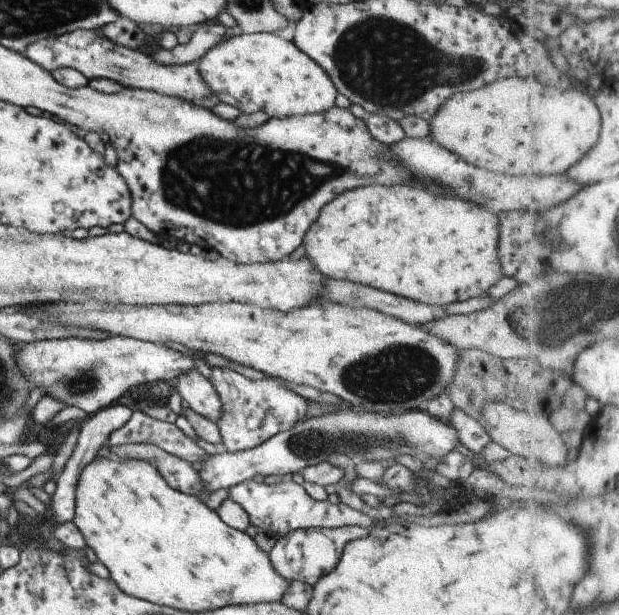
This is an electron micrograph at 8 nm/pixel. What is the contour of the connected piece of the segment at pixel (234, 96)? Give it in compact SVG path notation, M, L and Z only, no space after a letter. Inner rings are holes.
M242 33L238 36L229 37L215 45L212 45L196 62L198 74L202 79L202 82L208 87L208 90L212 95L216 96L220 102L224 102L226 104L230 104L230 106L234 106L234 108L238 108L241 112L245 112L246 114L250 114L251 112L264 112L270 117L290 117L290 116L298 116L305 115L306 113L312 114L320 114L324 113L326 109L329 109L334 102L334 97L337 92L332 84L328 75L311 59L306 56L301 50L298 50L297 46L294 46L292 41L283 40L280 36L276 35L276 33Z

